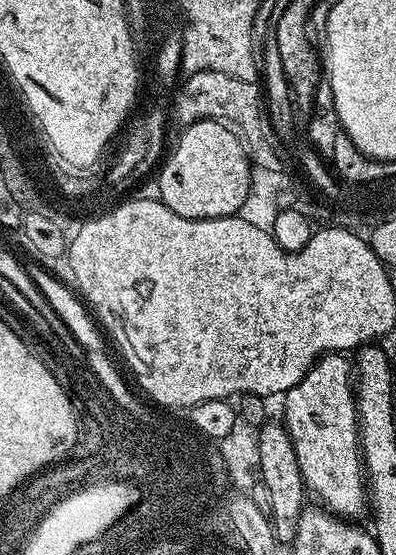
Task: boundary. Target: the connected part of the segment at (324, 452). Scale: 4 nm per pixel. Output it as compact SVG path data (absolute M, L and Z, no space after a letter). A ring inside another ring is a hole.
M339 352L324 354L281 398L281 421L293 439L306 493L310 497L312 494L322 509L348 520L358 519L358 514L369 506L355 400L353 362Z

